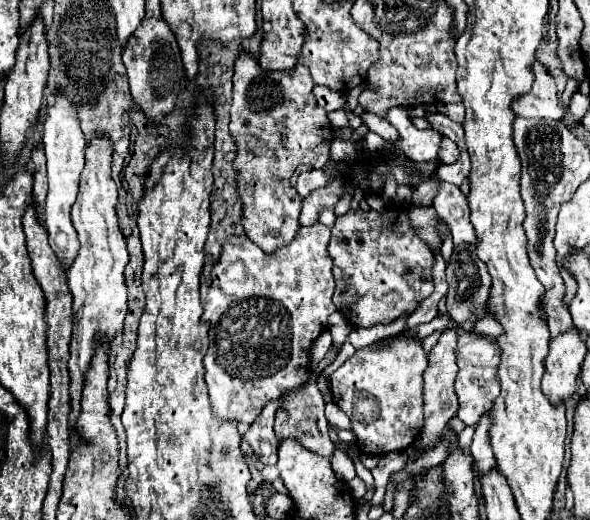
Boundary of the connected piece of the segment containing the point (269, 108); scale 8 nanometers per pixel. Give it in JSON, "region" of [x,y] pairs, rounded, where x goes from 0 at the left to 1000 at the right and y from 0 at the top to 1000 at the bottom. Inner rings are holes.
{"region":[[[408,104],[398,119],[395,142],[395,200],[392,200],[392,238],[388,254],[402,277],[398,327],[405,331],[405,377],[412,385],[412,438],[422,462],[429,462],[449,488],[463,488],[466,481],[486,473],[500,450],[507,446],[507,412],[510,412],[510,381],[493,354],[497,327],[507,315],[527,323],[547,323],[558,308],[558,281],[564,273],[564,246],[558,238],[554,215],[534,204],[534,188],[527,181],[531,154],[517,127],[500,127],[497,142],[449,142],[442,127],[419,104]],[[476,262],[486,262],[486,281],[476,277]]]}

